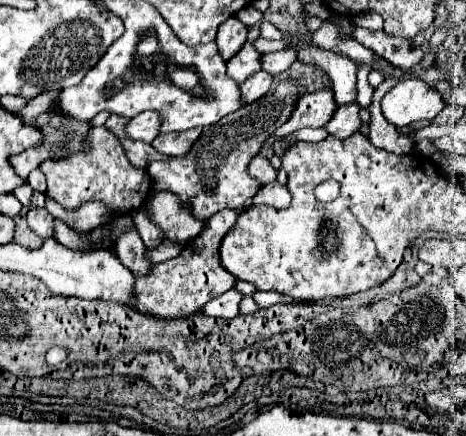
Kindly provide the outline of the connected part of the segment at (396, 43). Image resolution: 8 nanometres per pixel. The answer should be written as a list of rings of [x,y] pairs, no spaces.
[[[351,21],[351,35],[361,45],[373,49],[377,55],[385,57],[391,65],[395,65],[395,67],[399,67],[403,71],[411,69],[413,65],[417,65],[423,59],[423,51],[421,49],[411,49],[409,39],[391,37],[385,31],[369,31],[369,29],[357,27]]]

